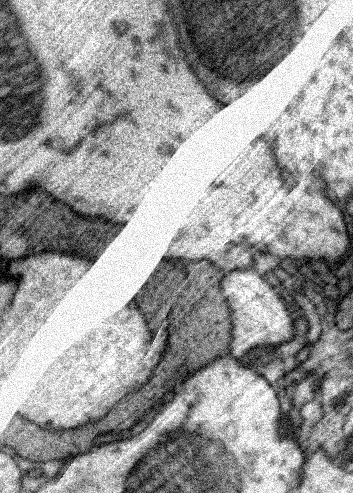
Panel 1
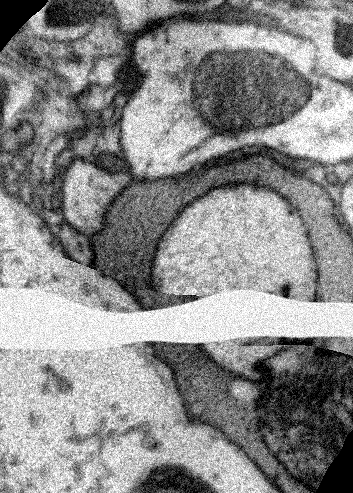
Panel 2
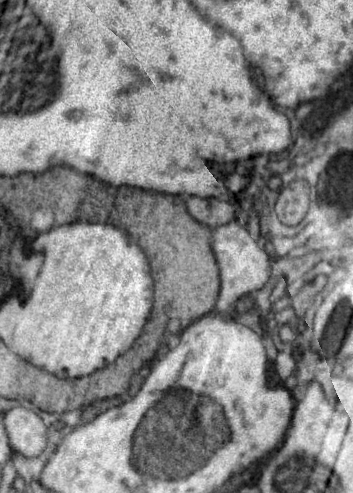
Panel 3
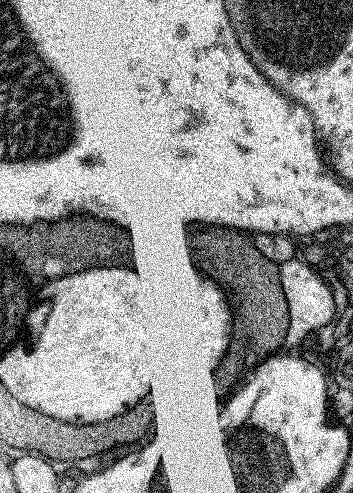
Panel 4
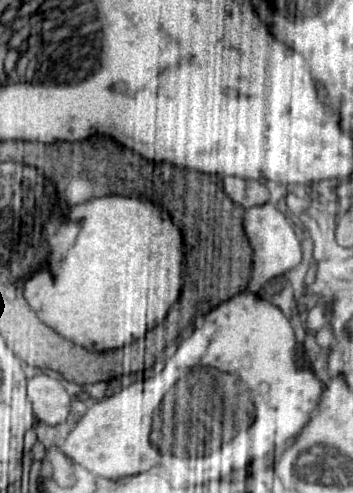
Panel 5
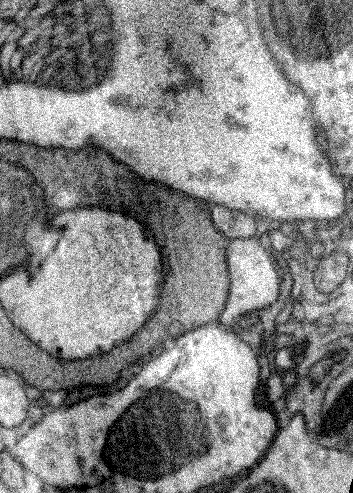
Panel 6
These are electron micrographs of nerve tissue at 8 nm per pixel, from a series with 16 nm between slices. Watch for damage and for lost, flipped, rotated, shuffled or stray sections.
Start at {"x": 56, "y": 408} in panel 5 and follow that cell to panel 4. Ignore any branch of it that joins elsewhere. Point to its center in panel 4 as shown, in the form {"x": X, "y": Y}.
{"x": 36, "y": 484}

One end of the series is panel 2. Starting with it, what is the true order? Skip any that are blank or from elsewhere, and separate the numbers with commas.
2, 1, 5, 6, 3, 4

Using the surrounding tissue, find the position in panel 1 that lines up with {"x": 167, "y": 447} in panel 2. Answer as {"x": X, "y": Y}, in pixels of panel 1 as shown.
{"x": 37, "y": 148}

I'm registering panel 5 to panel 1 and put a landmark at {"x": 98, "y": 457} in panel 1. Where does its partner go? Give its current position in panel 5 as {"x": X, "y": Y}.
{"x": 125, "y": 398}

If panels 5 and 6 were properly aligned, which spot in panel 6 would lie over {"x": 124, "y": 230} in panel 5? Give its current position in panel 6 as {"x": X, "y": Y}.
{"x": 107, "y": 244}

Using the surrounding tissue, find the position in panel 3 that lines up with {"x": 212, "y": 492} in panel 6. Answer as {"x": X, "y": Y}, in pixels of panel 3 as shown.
{"x": 244, "y": 478}

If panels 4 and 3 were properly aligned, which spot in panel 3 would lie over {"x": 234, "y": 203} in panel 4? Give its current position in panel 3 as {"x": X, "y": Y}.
{"x": 166, "y": 167}

